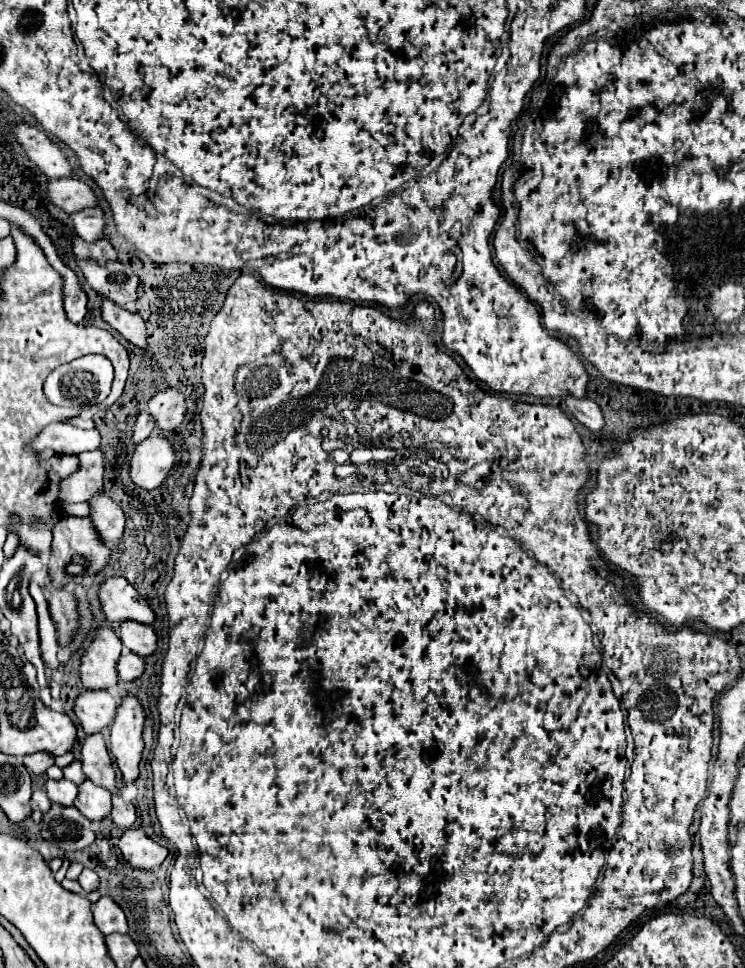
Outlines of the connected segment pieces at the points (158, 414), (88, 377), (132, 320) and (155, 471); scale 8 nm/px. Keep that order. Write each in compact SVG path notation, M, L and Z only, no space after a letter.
M166 389L166 391L156 393L148 401L148 413L156 421L156 427L162 433L176 431L186 413L186 403L184 403L182 393L178 389Z
M89 354L54 369L44 383L46 385L44 393L46 393L48 401L52 401L54 405L64 405L64 407L96 405L108 397L112 377L114 377L112 363L106 357L100 354Z
M104 299L100 305L102 311L102 319L114 327L126 341L138 345L138 347L146 347L146 327L144 327L144 319L138 313L132 313L116 303L112 303L110 299Z
M160 435L148 437L136 447L130 459L130 481L140 489L152 491L162 485L174 463L172 443Z

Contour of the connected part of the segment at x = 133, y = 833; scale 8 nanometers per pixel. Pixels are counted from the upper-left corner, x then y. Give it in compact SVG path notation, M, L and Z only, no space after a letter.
M126 829L118 847L124 859L138 869L156 869L168 855L168 849L154 843L142 829Z

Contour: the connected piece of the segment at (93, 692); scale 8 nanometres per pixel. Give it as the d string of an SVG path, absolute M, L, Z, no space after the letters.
M82 689L74 701L74 715L78 717L86 735L104 731L114 721L116 701L108 689Z

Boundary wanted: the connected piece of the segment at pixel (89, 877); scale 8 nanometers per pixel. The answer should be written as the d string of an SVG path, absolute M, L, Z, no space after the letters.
M84 869L78 877L78 883L82 885L84 893L90 893L94 889L98 889L98 875L92 871L92 869Z

